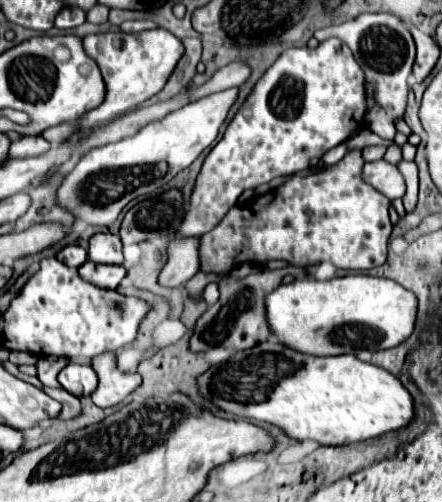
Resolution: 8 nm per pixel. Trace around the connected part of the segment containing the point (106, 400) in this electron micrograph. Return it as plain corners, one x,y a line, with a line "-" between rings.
104,352
104,356
94,356
92,368
98,374
98,388
90,394
90,398
100,408
120,404
142,382
138,372
130,374
118,368
114,352

